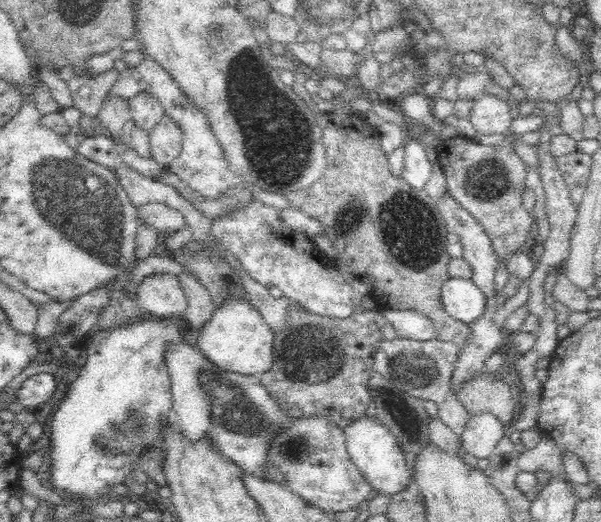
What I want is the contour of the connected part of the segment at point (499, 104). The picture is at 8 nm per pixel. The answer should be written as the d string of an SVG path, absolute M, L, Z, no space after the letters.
M485 94L475 98L468 117L477 133L484 136L508 136L511 130L511 113L505 100Z

